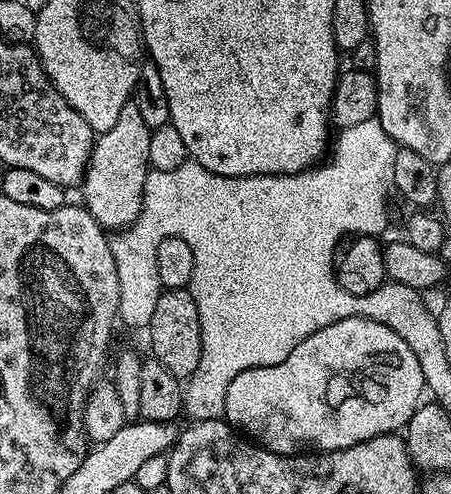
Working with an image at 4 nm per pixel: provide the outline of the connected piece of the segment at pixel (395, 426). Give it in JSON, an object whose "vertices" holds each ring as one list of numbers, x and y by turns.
{"vertices":[[350,319,331,323,329,329,315,331,312,337,303,339,283,363,239,371,239,375,231,379,231,387,227,387,224,420,240,427,254,442,263,443,266,449,286,455,301,450,346,449,354,441,366,441,379,433,397,433,408,425,409,417,417,410,417,393,425,392,423,371,415,355,409,352,407,343,403,343,395,331,378,321]]}

